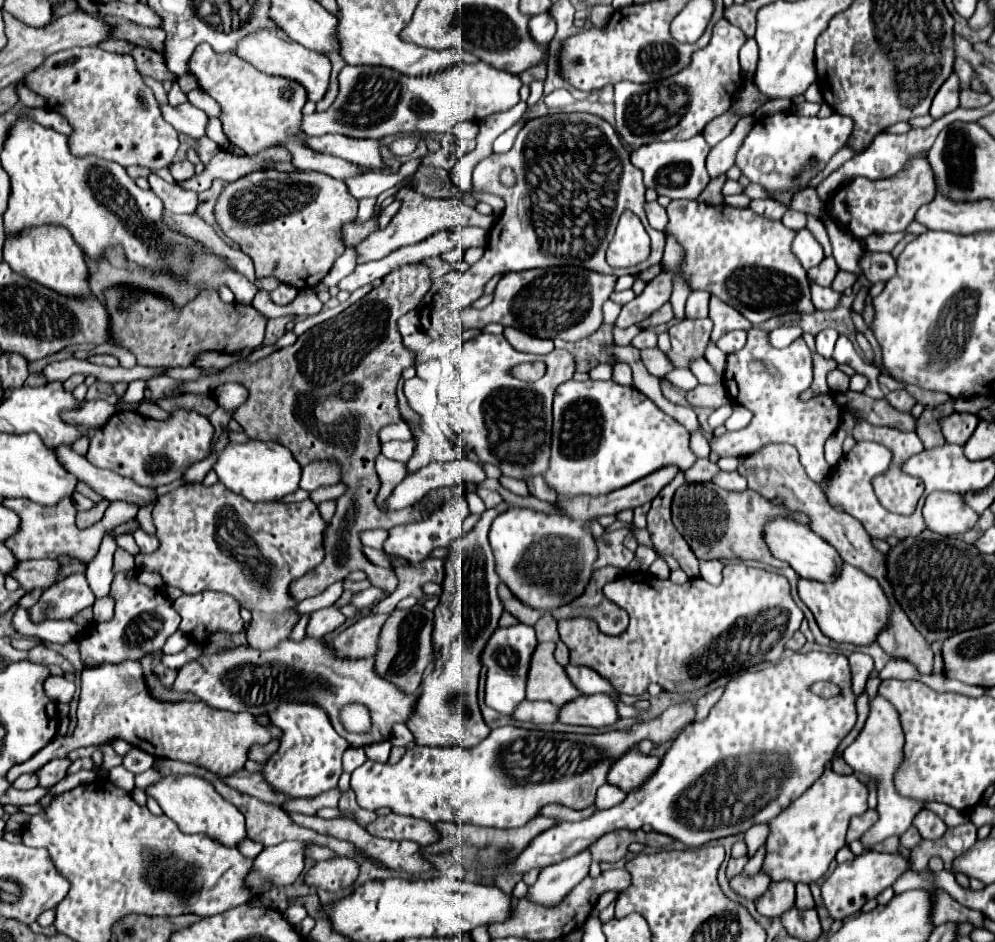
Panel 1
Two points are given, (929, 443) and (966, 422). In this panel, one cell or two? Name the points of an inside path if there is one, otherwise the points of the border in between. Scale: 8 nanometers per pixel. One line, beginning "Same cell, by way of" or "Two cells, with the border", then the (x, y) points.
Two cells, with the border (946, 443), (945, 437), (943, 436), (941, 430), (940, 421), (944, 417), (947, 417), (948, 415), (955, 413)

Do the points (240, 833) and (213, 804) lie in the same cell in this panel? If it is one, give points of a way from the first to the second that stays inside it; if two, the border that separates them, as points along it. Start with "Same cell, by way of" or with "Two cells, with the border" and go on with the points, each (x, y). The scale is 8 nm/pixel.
Same cell, by way of (233, 821)

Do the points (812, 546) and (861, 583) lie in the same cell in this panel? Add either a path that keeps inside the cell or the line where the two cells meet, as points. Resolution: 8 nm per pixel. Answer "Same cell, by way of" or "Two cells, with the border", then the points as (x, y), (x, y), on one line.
Two cells, with the border (799, 578), (814, 579), (814, 581), (821, 581), (822, 583), (832, 582), (834, 581), (834, 579), (837, 579), (837, 574), (839, 574), (843, 562)

